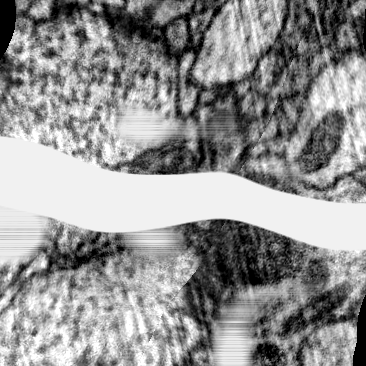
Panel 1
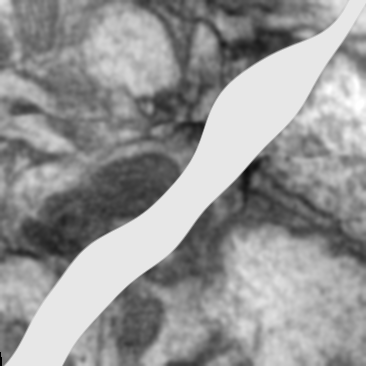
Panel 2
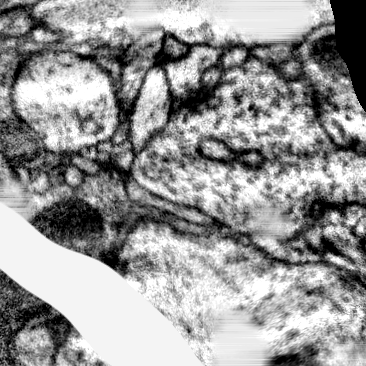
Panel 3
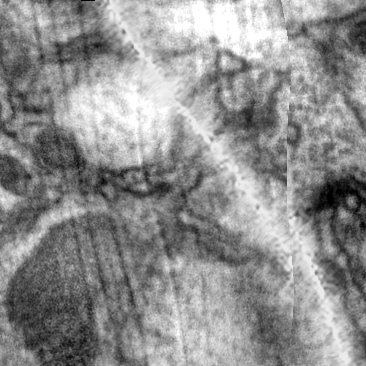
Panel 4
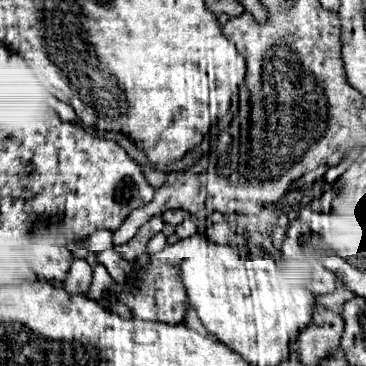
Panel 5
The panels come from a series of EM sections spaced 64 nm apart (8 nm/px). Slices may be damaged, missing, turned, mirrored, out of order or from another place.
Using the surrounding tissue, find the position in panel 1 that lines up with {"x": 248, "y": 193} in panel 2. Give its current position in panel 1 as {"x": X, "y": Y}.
{"x": 197, "y": 157}

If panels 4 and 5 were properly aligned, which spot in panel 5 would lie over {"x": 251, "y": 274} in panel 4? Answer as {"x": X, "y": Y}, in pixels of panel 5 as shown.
{"x": 101, "y": 113}

